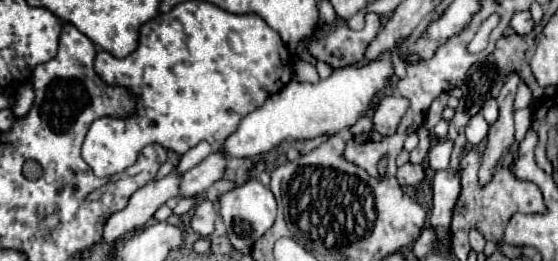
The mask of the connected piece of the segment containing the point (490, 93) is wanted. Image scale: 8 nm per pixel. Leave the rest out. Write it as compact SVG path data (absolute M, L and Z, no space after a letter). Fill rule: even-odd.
M510 35L510 37L498 39L494 53L488 55L488 57L484 59L484 63L476 65L476 67L470 71L468 79L460 85L460 89L464 91L464 95L462 95L462 99L460 99L460 105L456 107L456 115L454 115L452 121L450 121L450 135L464 135L464 127L466 127L466 123L470 121L470 117L480 111L480 107L484 105L484 101L486 101L488 97L494 97L494 87L496 87L496 83L500 81L500 87L504 85L504 75L508 77L510 73L516 71L520 77L522 77L522 75L528 77L528 83L530 83L532 91L536 91L536 93L540 91L540 87L538 87L538 83L534 81L532 71L530 71L530 67L528 67L526 51L528 51L528 43L526 43L524 37L520 37L520 35Z

